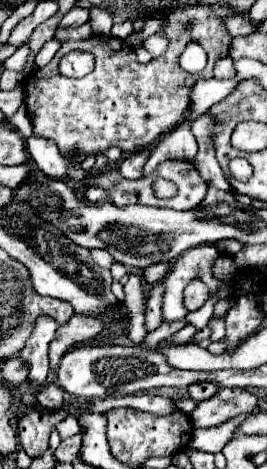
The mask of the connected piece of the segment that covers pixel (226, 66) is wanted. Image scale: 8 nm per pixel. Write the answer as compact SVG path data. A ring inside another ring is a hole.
M229 56L217 60L215 64L215 78L233 78L235 76L235 68L233 68L233 60Z

